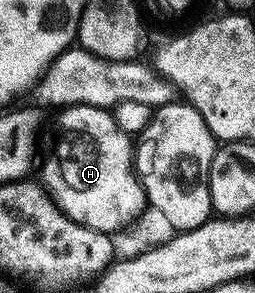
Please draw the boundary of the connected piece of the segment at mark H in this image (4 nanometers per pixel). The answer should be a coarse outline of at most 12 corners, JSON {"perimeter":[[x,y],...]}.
{"perimeter":[[65,106],[42,186],[111,235],[146,206],[133,139],[103,106]]}

